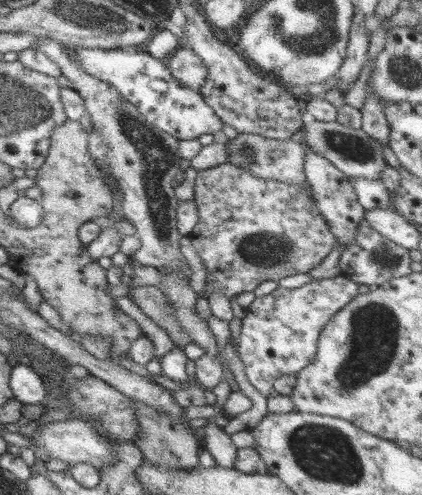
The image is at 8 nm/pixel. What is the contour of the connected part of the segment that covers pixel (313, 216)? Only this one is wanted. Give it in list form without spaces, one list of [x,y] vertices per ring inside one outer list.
[[[230,163],[197,172],[193,202],[199,210],[199,223],[188,237],[206,265],[207,284],[202,292],[206,299],[214,290],[220,290],[231,300],[240,293],[253,292],[263,281],[278,282],[289,275],[308,274],[328,257],[337,244],[327,221],[320,215],[317,203],[308,196],[304,187],[258,179]]]

